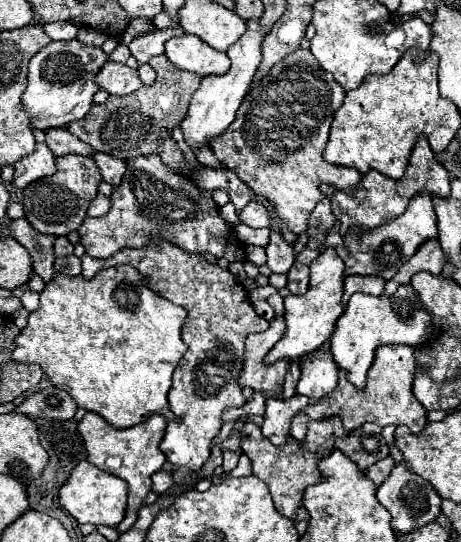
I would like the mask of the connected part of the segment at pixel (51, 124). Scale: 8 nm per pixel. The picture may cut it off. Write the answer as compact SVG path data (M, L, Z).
M79 40L51 42L41 48L29 62L29 86L21 96L21 102L33 118L33 128L49 130L83 118L93 104L95 92L99 90L93 78L105 60L107 54L101 48L83 44Z

